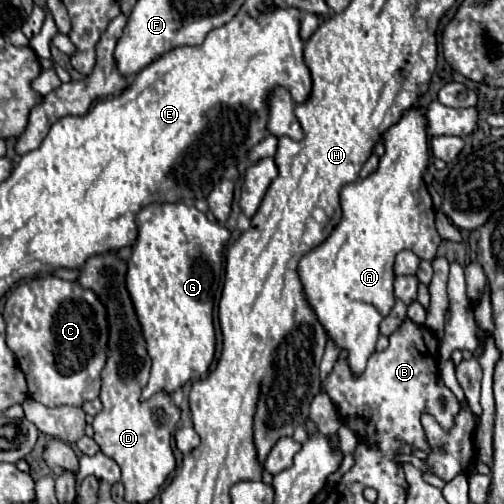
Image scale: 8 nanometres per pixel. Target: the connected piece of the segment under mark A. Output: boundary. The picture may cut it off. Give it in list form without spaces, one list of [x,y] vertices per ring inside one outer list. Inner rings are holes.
[[[410,108],[402,120],[384,132],[382,138],[386,146],[386,154],[380,158],[380,168],[370,174],[366,180],[358,180],[342,188],[340,192],[340,208],[342,218],[332,234],[314,250],[302,256],[298,262],[298,276],[302,282],[304,298],[312,312],[316,314],[318,322],[326,330],[328,340],[332,340],[340,350],[348,352],[348,368],[352,376],[360,376],[368,358],[374,352],[378,340],[378,326],[390,314],[396,296],[394,296],[394,256],[400,250],[412,250],[422,260],[434,260],[442,238],[434,228],[434,206],[432,198],[426,190],[422,174],[428,166],[430,152],[428,152],[428,134],[426,134],[426,118],[424,110]]]

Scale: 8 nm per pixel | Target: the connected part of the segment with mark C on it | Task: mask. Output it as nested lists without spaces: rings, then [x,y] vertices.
[[[38,276],[16,286],[4,306],[6,342],[14,352],[18,368],[28,382],[28,396],[44,406],[80,406],[86,400],[94,400],[100,394],[100,372],[106,364],[108,352],[108,322],[106,308],[92,290],[80,288],[76,282],[60,278]]]

